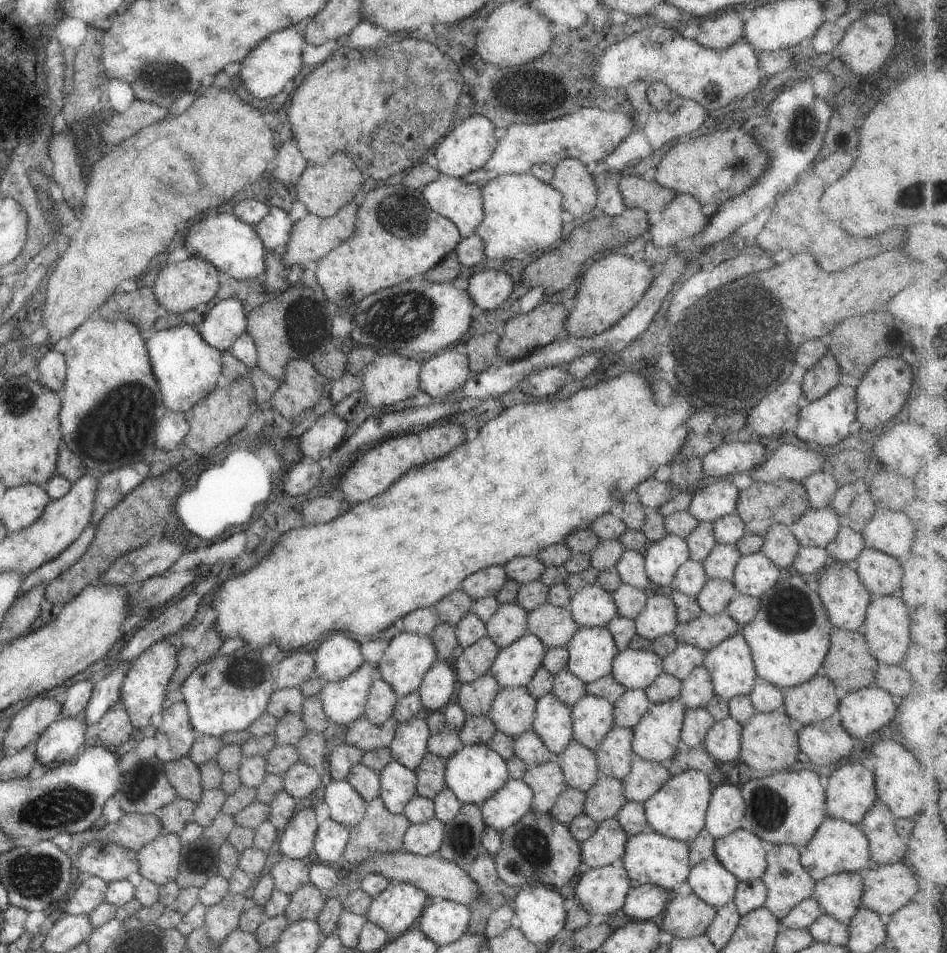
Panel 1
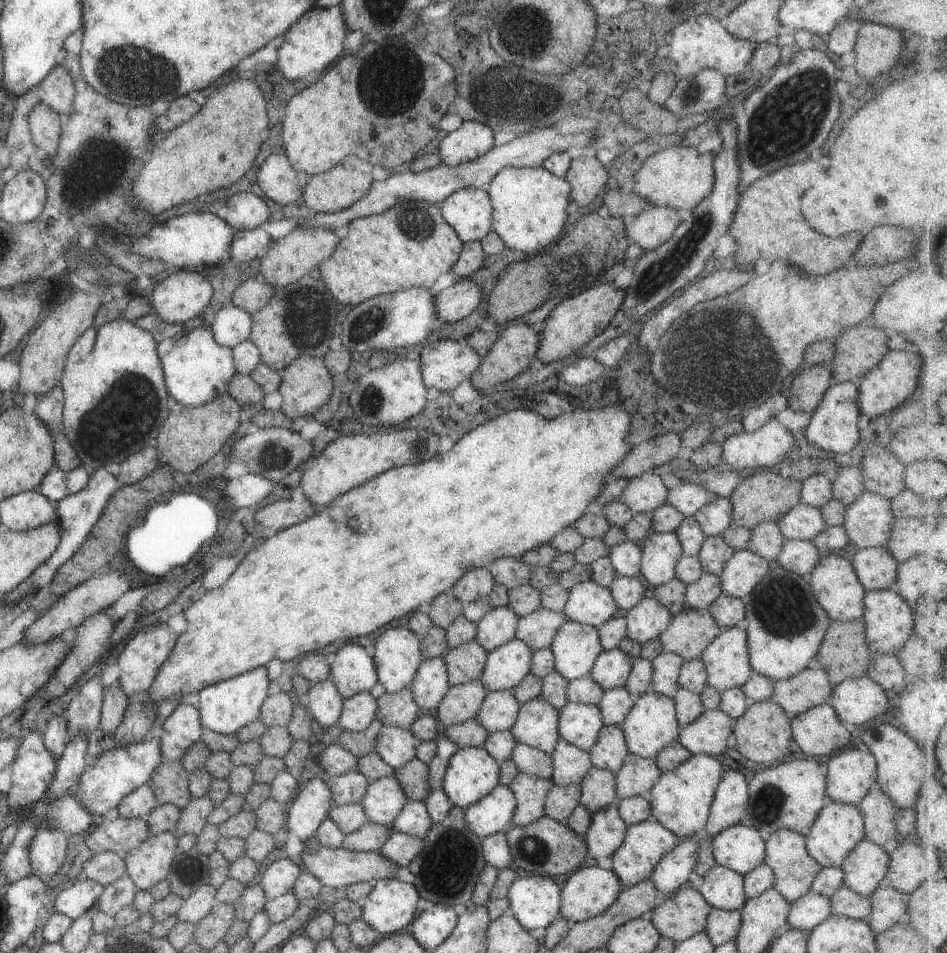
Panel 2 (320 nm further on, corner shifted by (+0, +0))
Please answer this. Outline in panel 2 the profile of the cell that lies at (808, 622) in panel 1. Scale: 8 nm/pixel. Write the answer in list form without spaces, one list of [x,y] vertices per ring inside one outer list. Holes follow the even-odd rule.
[[[780,567],[773,568],[742,602],[747,621],[748,660],[753,673],[775,682],[791,678],[814,664],[815,654],[831,621],[801,576]]]

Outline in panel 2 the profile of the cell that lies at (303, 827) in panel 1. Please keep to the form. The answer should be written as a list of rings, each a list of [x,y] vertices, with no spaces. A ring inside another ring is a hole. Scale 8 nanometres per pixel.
[[[309,778],[305,786],[295,794],[286,811],[284,827],[301,842],[313,837],[317,826],[334,806],[328,784],[319,778]]]

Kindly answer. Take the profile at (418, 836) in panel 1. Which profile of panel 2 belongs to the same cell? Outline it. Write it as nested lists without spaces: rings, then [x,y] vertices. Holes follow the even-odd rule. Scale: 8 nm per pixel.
[[[393,830],[377,852],[389,858],[390,862],[395,862],[397,866],[404,867],[419,854],[421,846],[421,838]]]

